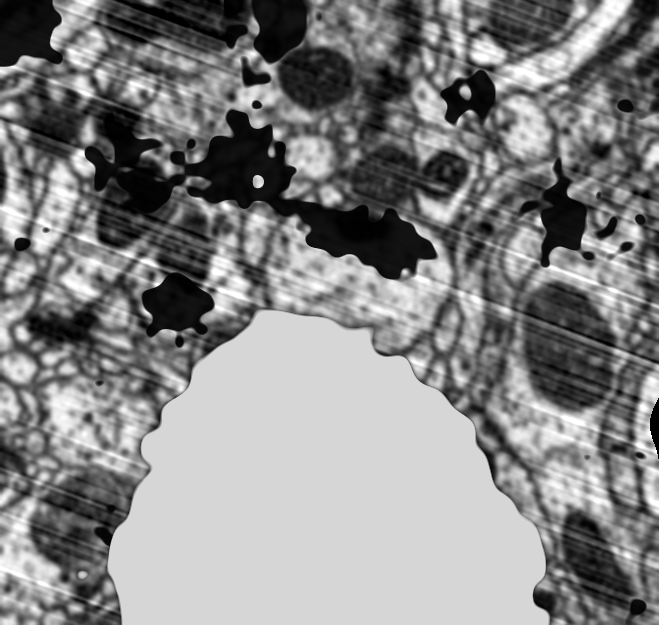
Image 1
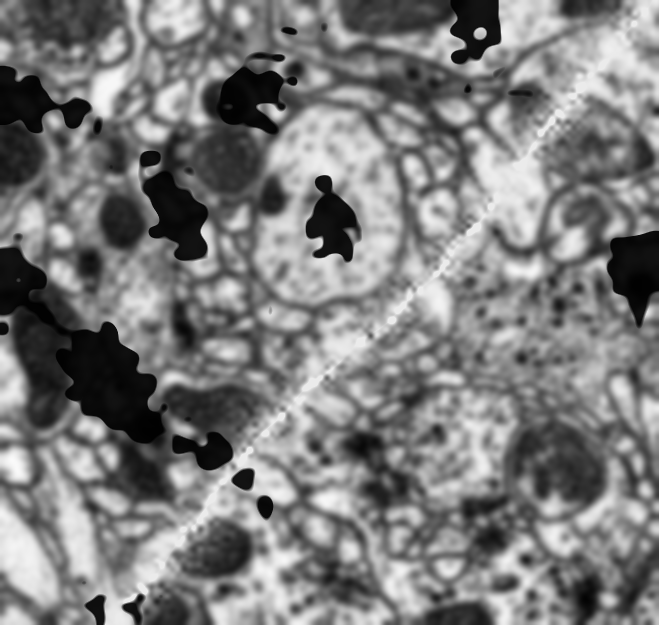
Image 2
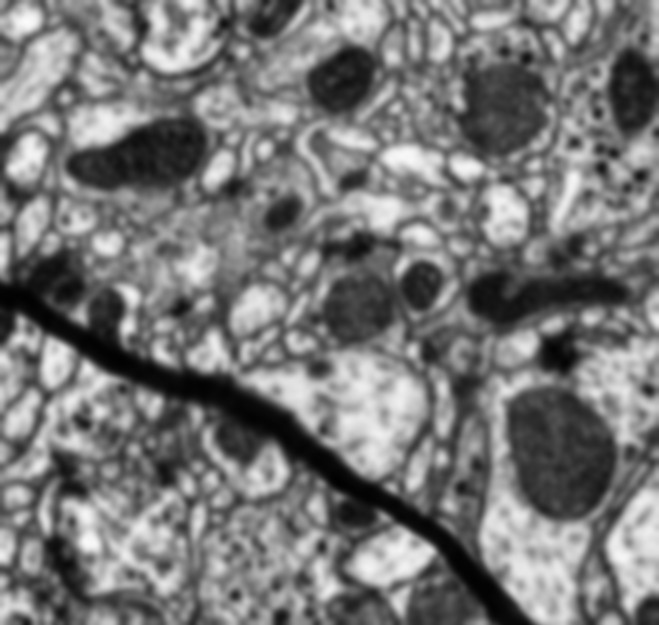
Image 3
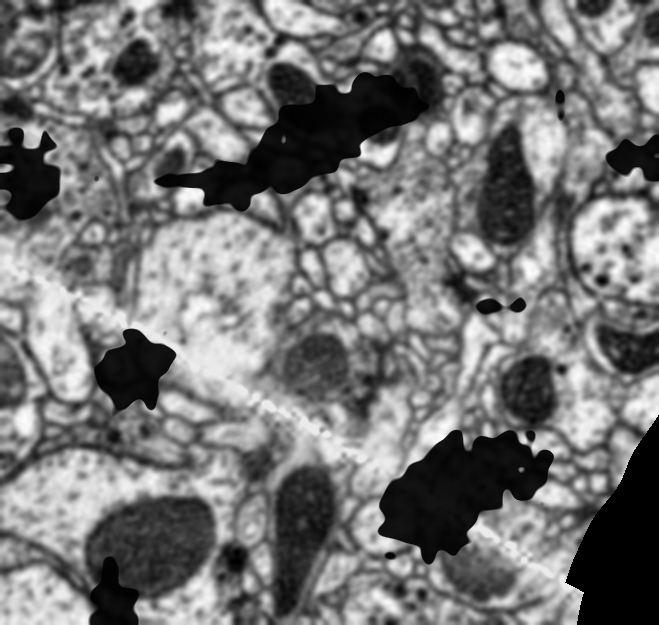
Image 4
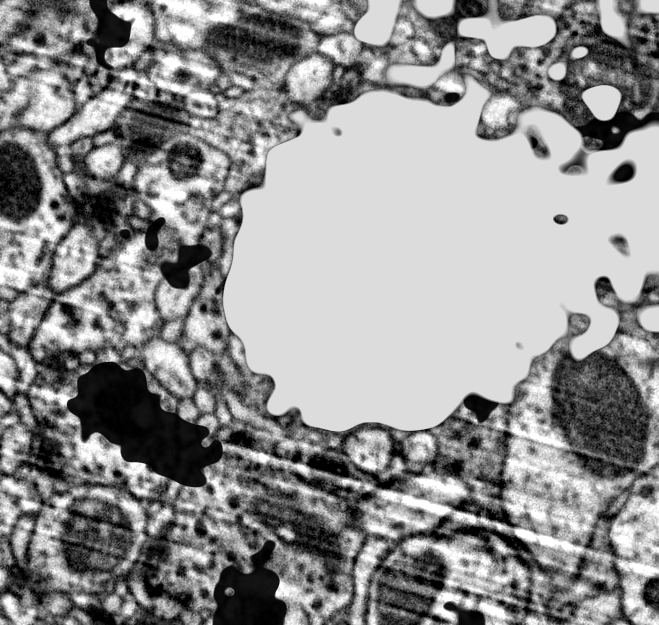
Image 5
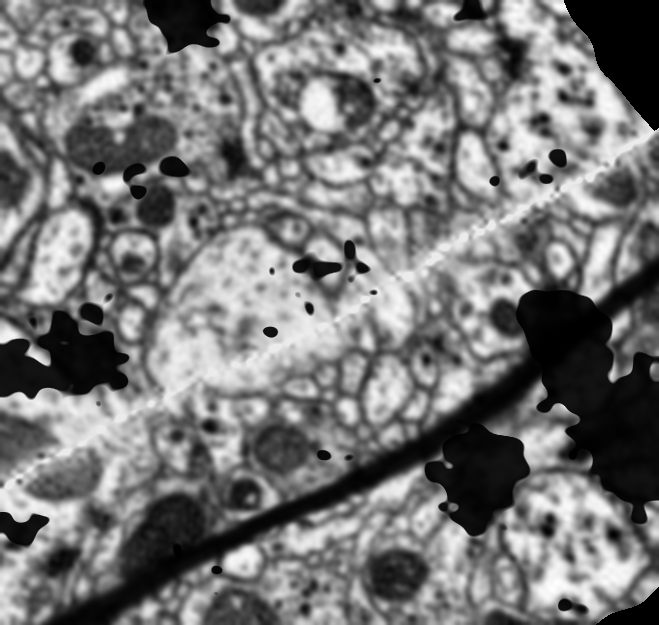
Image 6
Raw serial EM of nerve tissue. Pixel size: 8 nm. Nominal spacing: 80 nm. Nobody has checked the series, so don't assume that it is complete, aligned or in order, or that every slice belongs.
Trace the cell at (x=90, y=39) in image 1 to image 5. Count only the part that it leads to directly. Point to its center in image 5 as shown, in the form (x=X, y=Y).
(x=100, y=114)

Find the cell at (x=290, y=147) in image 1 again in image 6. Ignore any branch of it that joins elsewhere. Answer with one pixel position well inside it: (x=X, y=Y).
(x=391, y=380)

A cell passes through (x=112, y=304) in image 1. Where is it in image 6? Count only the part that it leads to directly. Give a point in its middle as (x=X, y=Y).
(x=387, y=226)

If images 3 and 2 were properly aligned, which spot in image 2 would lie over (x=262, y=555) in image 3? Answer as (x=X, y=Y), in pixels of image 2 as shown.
(x=497, y=319)

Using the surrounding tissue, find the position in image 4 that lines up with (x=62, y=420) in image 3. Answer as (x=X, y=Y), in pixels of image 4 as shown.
(x=234, y=19)

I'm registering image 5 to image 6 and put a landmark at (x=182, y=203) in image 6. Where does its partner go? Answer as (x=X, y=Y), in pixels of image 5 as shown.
(x=301, y=449)

